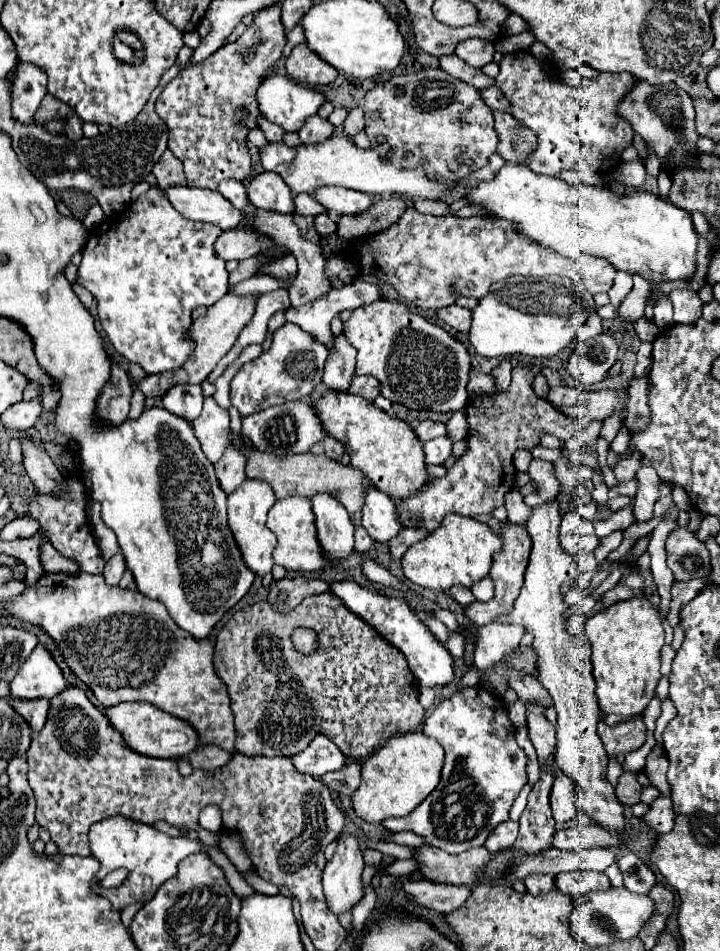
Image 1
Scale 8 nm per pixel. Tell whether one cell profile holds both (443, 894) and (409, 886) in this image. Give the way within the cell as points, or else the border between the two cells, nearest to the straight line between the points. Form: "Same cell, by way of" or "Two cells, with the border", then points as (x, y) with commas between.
Same cell, by way of (432, 892)

